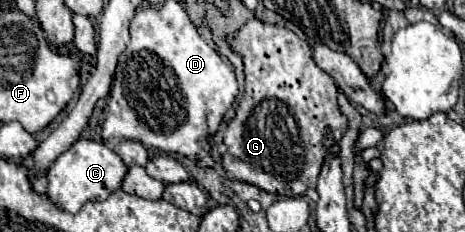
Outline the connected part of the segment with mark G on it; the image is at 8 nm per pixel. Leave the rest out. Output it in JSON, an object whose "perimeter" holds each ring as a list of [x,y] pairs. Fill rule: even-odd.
{"perimeter":[[[259,20],[247,22],[233,40],[233,48],[243,56],[245,64],[245,94],[235,112],[235,118],[225,130],[225,146],[229,152],[223,154],[225,174],[233,180],[255,184],[271,194],[301,196],[307,188],[317,186],[317,178],[325,158],[329,156],[323,140],[327,128],[335,140],[333,150],[339,152],[339,140],[347,128],[347,118],[337,106],[337,86],[333,78],[323,72],[313,60],[313,48],[307,40],[301,40],[289,28],[263,24]]]}

